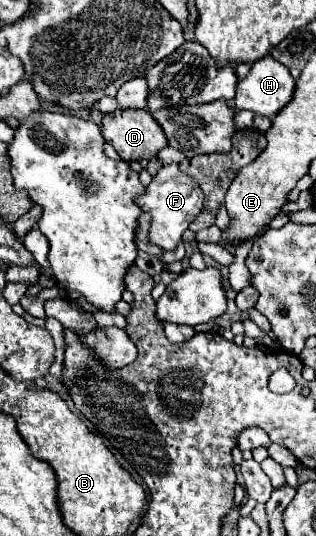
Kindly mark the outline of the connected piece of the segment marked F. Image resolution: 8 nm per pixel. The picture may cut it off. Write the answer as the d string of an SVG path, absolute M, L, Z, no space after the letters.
M170 163L170 165L164 165L158 169L158 173L152 177L146 191L140 197L136 197L134 201L142 211L150 213L150 217L152 217L150 229L148 229L148 239L154 245L162 247L164 251L172 251L182 241L182 233L188 229L190 221L200 213L204 195L200 193L200 187L196 185L196 181L192 181L192 177L180 173L176 163Z

